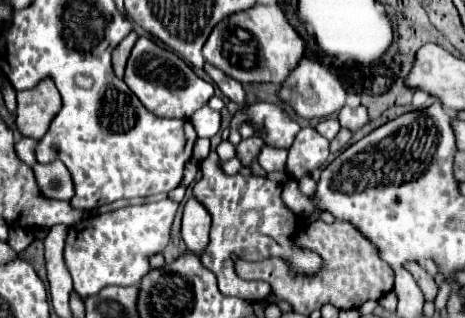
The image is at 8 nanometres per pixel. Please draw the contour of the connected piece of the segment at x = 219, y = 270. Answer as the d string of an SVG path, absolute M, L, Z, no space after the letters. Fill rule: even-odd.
M210 152L210 156L200 162L200 170L202 170L202 178L194 186L194 196L208 208L212 216L210 244L204 250L204 254L200 254L200 260L208 270L216 274L218 288L224 296L238 296L250 302L264 302L272 290L268 282L242 280L236 276L234 258L232 258L236 256L236 252L248 260L280 256L288 260L294 274L302 274L302 276L314 276L322 270L324 260L316 252L296 244L296 234L298 230L302 230L304 220L302 218L298 220L296 216L296 222L288 222L288 214L294 212L282 202L280 182L256 174L228 176L222 172L220 158L216 152ZM246 214L254 214L254 218L246 218Z

